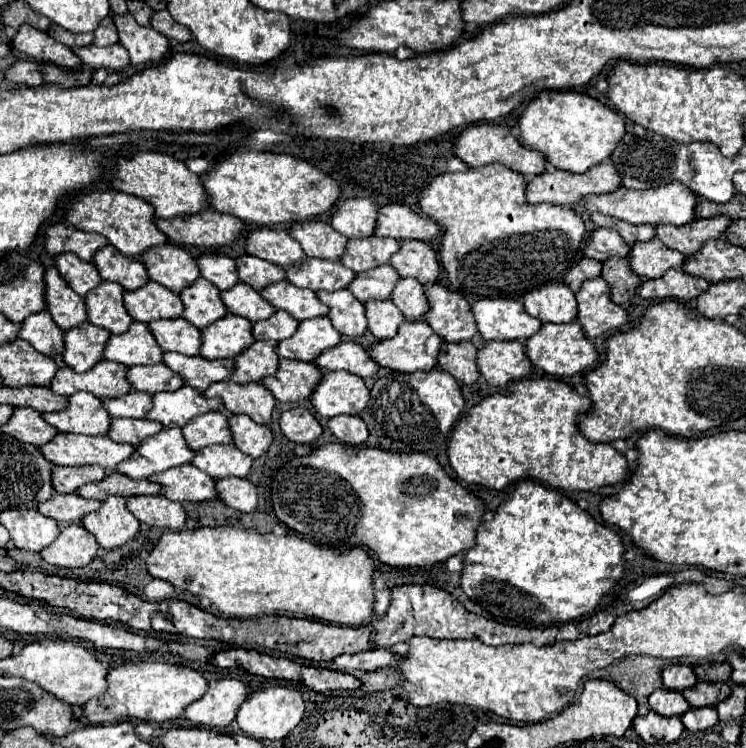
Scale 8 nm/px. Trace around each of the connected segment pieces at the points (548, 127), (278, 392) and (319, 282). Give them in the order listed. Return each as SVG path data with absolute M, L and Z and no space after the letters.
M544 90L538 94L536 100L528 104L528 108L522 112L520 118L520 142L528 148L540 150L552 166L568 172L588 172L594 164L600 164L602 160L610 158L616 146L622 142L626 134L626 122L624 116L612 110L610 106L602 104L600 100L582 94L582 92L558 92L558 90Z
M280 360L280 368L274 376L262 380L262 384L280 402L308 400L322 380L322 370L316 364L302 364L300 360Z
M306 258L302 266L286 268L286 276L292 284L298 288L308 288L308 290L340 290L354 280L354 272L346 268L342 262L330 262L330 260L318 260L318 258Z

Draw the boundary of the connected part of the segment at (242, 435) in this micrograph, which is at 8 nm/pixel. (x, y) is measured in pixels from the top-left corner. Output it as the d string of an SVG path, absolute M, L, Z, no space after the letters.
M238 414L238 416L232 416L228 422L234 436L234 446L244 454L252 458L260 458L272 446L272 440L274 440L272 430L264 424L254 424L250 416Z

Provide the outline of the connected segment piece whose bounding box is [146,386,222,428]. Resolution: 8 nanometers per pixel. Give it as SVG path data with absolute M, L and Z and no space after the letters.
M182 386L176 392L160 392L154 394L152 398L154 398L154 406L146 414L146 418L162 422L166 428L174 428L174 426L184 428L184 424L188 424L194 416L220 410L222 406L222 400L204 398L202 392L190 386Z

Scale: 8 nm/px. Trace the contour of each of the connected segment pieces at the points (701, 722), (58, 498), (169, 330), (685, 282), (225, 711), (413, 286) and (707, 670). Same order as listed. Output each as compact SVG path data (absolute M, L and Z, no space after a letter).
M694 708L688 710L680 720L690 732L704 732L718 724L718 714L714 708Z
M54 494L50 500L38 506L38 512L54 518L56 522L80 522L82 516L98 510L102 506L100 500L86 500L78 494Z
M172 318L172 320L158 320L148 324L156 342L166 352L178 352L184 356L198 356L202 346L202 334L194 324L190 324L184 318Z
M668 270L660 278L652 278L642 282L638 288L638 294L646 300L668 300L668 298L678 298L678 300L690 300L698 298L706 288L710 286L708 280L690 276L684 270Z
M224 678L212 684L206 694L194 704L186 706L186 718L194 724L208 724L212 728L226 728L234 722L236 710L246 698L246 686L240 680Z
M402 278L392 294L392 302L400 308L406 320L424 320L430 304L424 294L424 286L414 278Z
M696 664L694 674L700 682L730 682L730 666L722 664Z

